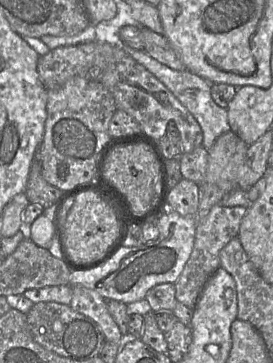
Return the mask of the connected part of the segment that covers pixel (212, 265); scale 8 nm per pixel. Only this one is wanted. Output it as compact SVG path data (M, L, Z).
M216 204L205 218L198 221L191 255L175 282L175 296L178 302L192 309L195 307L207 280L220 267L220 251L229 241L238 237L246 212L247 208L244 206L224 207Z

